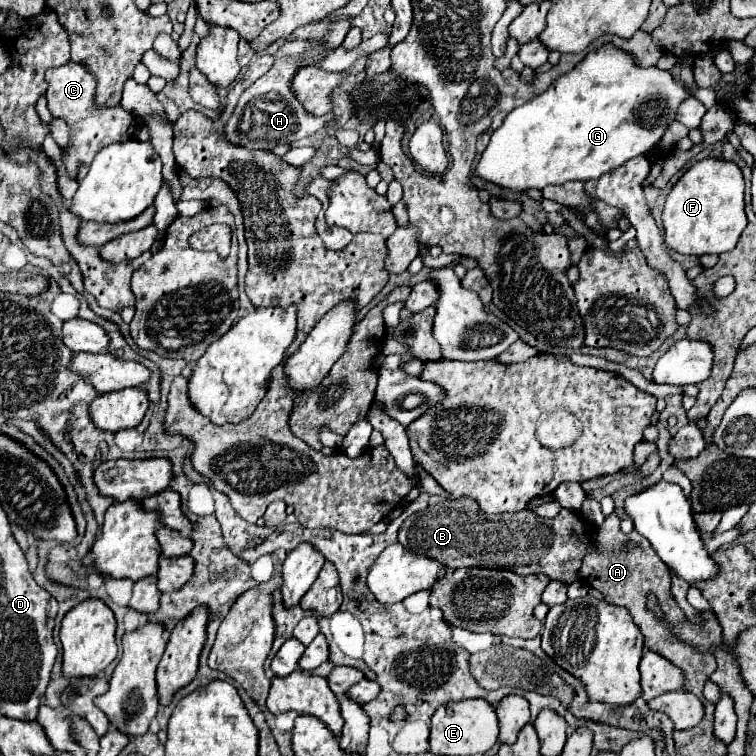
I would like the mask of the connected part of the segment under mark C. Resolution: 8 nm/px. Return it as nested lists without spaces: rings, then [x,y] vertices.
[[[70,61],[62,67],[56,69],[48,69],[46,73],[46,81],[48,81],[48,91],[46,91],[46,99],[48,99],[48,109],[54,117],[66,119],[66,123],[72,129],[72,147],[62,151],[62,159],[66,163],[66,169],[70,173],[70,177],[76,177],[76,169],[82,163],[90,163],[92,157],[96,157],[96,153],[104,147],[104,145],[112,145],[112,143],[120,143],[120,141],[128,141],[136,135],[136,119],[134,115],[126,113],[120,105],[116,107],[98,107],[94,103],[94,91],[96,91],[96,77],[88,73],[86,67]]]

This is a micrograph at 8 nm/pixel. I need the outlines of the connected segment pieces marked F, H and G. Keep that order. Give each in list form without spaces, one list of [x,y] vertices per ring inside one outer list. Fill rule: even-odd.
[[[702,159],[694,163],[672,187],[662,213],[666,245],[682,255],[694,257],[730,251],[736,247],[746,223],[742,173],[734,163],[722,159]]]
[[[304,53],[296,55],[296,57],[282,57],[276,59],[274,65],[270,67],[270,71],[266,75],[262,75],[256,83],[252,83],[240,97],[232,117],[226,121],[224,125],[224,137],[226,141],[230,141],[232,145],[240,145],[246,149],[272,149],[280,143],[294,143],[306,135],[312,135],[316,131],[320,131],[326,125],[326,117],[312,117],[308,113],[304,113],[302,105],[296,103],[296,99],[292,97],[294,93],[290,91],[290,81],[294,79],[294,75],[304,67]],[[244,111],[256,111],[256,133],[242,133],[240,131],[240,119],[244,115]]]
[[[606,45],[600,51],[592,51],[570,73],[558,77],[542,95],[516,107],[508,113],[502,127],[490,137],[474,175],[514,193],[528,189],[544,189],[546,185],[562,185],[566,181],[590,181],[620,167],[632,157],[650,151],[674,121],[678,105],[688,97],[688,91],[680,87],[672,73],[658,67],[638,67],[634,57]]]

